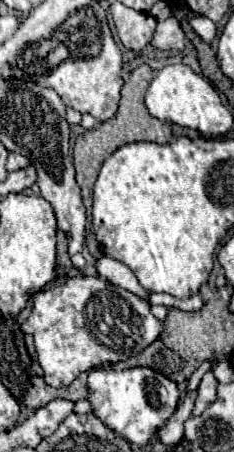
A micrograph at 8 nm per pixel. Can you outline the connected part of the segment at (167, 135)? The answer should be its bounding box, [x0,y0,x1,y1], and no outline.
[73,64,173,258]

